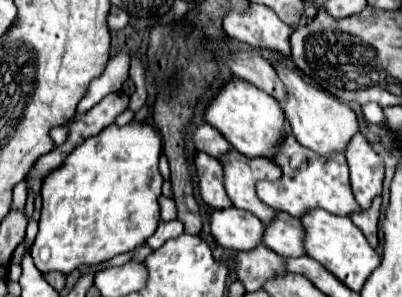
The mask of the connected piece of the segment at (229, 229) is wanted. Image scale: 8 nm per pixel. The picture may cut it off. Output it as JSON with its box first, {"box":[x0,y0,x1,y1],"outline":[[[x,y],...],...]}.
{"box":[210,208,264,250],"outline":[[[216,208],[210,214],[214,240],[228,250],[252,250],[262,242],[264,224],[250,212],[238,208]]]}

